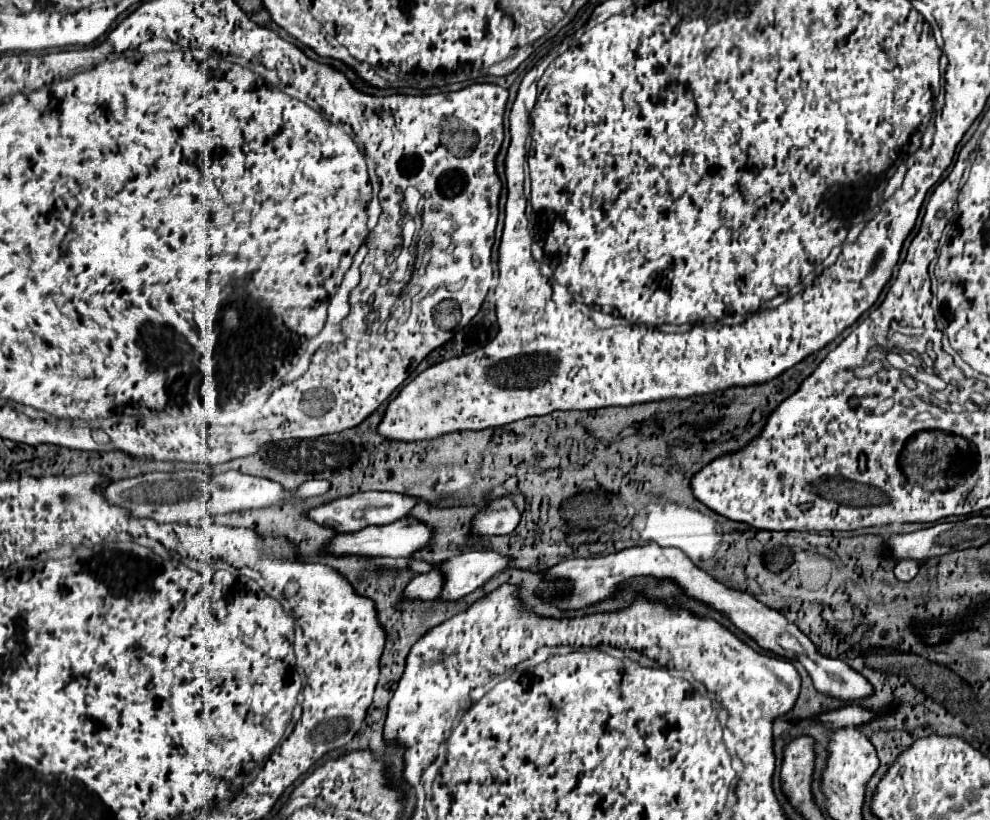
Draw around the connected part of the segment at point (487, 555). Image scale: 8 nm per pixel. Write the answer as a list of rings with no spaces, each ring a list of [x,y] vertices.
[[[491,549],[465,551],[457,557],[447,559],[447,563],[441,565],[445,573],[445,587],[439,599],[461,599],[469,595],[495,573],[503,571],[509,563],[511,559]]]

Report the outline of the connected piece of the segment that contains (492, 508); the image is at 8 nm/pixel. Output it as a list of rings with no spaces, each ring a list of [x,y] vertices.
[[[509,499],[489,503],[489,509],[479,513],[473,521],[473,531],[479,535],[507,535],[519,523],[519,511]]]

